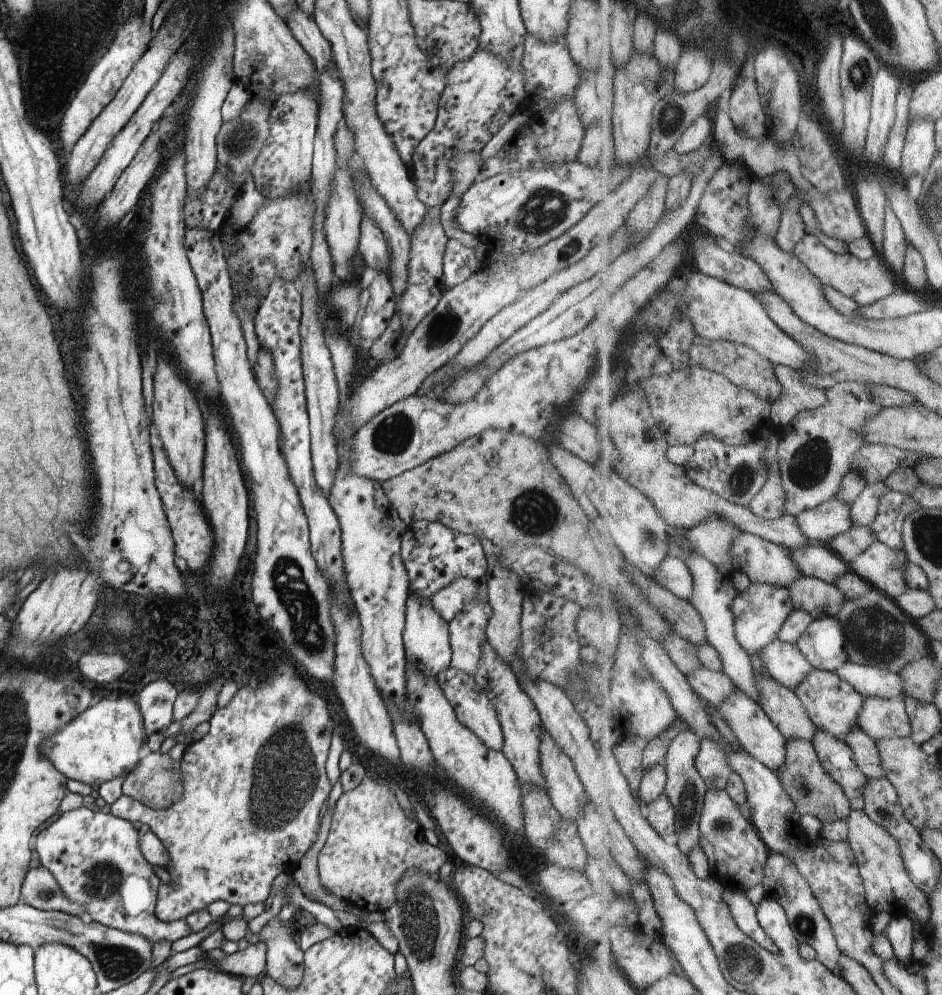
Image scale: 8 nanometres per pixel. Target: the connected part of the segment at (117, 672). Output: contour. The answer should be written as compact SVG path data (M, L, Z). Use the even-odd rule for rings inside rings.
M84 654L78 660L78 670L82 675L82 679L86 682L96 682L96 684L108 684L118 680L128 668L128 662L124 656L114 654Z

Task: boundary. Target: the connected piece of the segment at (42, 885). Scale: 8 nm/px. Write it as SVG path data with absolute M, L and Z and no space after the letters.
M42 866L27 872L21 885L20 902L40 911L61 911L87 919L83 907L65 898L54 876Z

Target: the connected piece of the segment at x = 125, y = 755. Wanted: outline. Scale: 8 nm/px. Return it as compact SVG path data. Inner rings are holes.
M126 696L123 700L103 699L44 739L41 756L68 779L93 787L137 768L141 760L142 739L146 737L142 730L143 719L137 702Z

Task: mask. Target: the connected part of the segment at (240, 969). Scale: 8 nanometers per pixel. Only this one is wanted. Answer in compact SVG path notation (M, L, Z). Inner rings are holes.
M263 941L256 942L246 950L238 950L235 954L224 956L220 961L212 961L212 966L241 979L256 979L266 967L266 946Z

